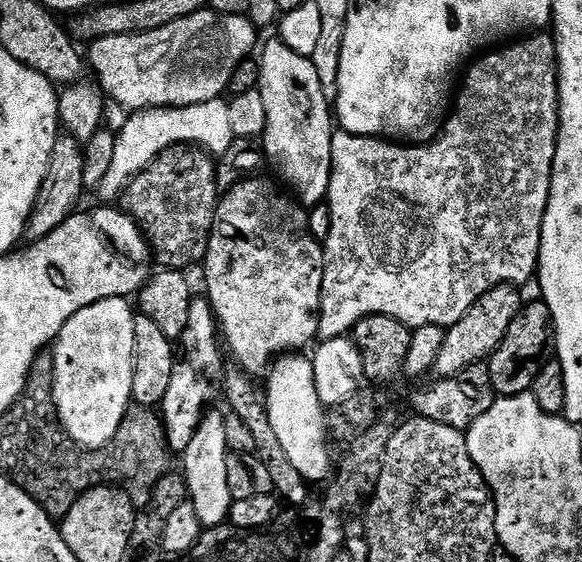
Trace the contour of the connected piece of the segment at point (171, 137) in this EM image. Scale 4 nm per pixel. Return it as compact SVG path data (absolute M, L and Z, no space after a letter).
M205 101L204 104L188 105L182 107L147 107L135 111L124 124L121 130L116 134L115 152L112 161L114 166L110 166L110 174L104 176L101 184L97 188L96 197L99 203L112 204L116 198L127 189L127 186L137 177L144 168L148 167L154 160L155 162L161 157L161 154L167 153L173 145L178 144L203 144L209 146L222 146L222 128L226 122L226 107L219 101Z

